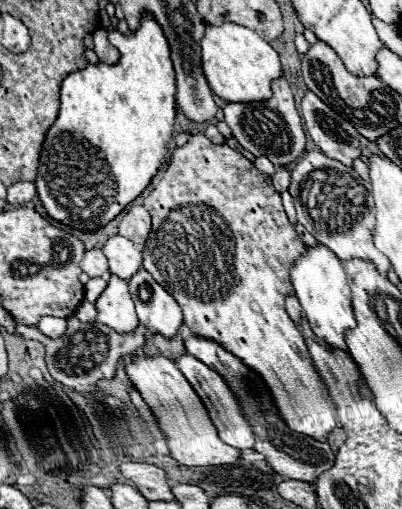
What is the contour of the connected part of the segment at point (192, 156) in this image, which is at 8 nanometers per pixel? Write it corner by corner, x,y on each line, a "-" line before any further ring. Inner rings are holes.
196,133
184,147
172,153
166,173
142,205
152,215
152,231
142,249
144,269
178,301
190,331
218,341
260,373
274,395
282,419
292,431
326,441
328,433
338,425
336,407
312,365
302,333
284,309
284,299
294,295
288,271
306,251
306,245
288,221
280,193
272,189
272,179
260,173
240,151
226,143
216,145
202,133
-
212,211
222,219
212,219

